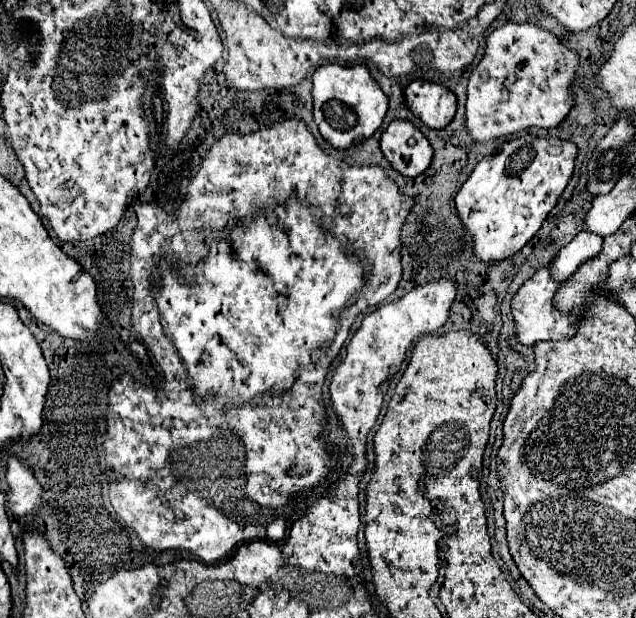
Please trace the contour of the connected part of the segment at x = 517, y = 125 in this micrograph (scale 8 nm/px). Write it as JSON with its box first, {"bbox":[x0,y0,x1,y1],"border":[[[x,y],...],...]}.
{"bbox":[466,23,578,143],"border":[[[506,23],[486,37],[486,53],[468,81],[466,131],[474,141],[488,143],[530,127],[552,129],[574,105],[568,85],[578,69],[578,57],[560,39],[530,23]]]}

